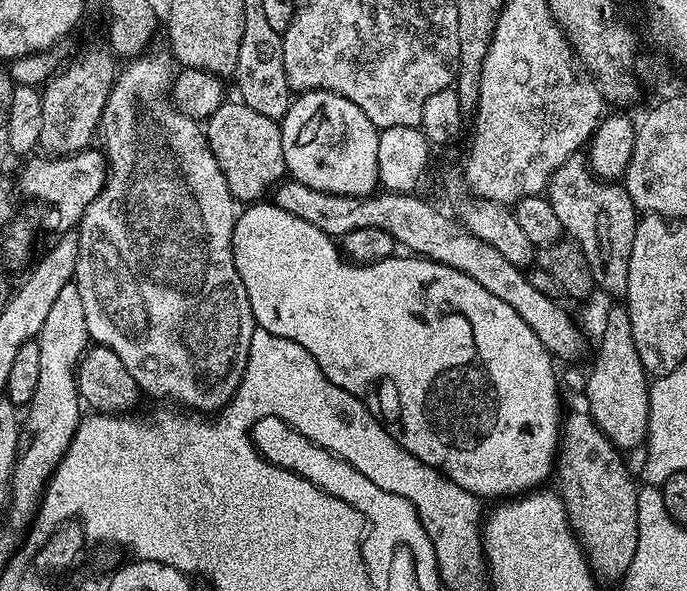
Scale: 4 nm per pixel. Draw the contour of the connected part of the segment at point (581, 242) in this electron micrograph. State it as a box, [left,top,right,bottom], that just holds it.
[546,154,638,297]

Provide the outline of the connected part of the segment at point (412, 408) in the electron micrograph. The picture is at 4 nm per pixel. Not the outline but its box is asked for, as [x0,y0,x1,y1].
[232,202,562,501]

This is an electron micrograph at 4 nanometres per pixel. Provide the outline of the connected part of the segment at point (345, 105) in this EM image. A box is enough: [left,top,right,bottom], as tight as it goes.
[279,92,380,196]

